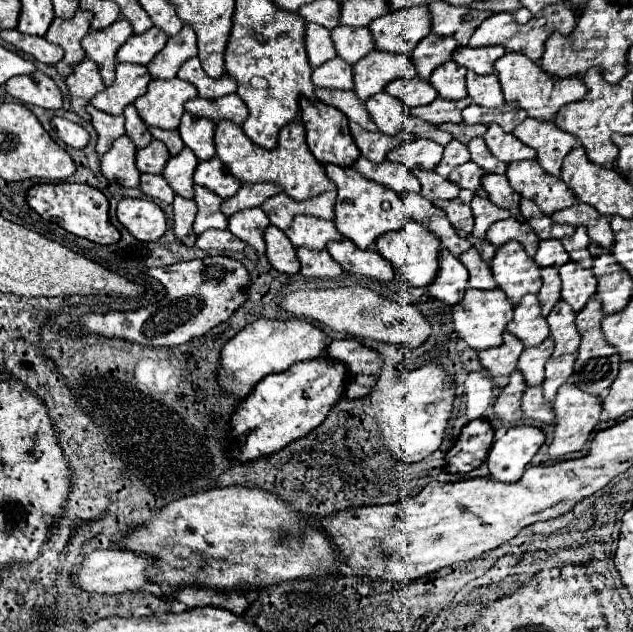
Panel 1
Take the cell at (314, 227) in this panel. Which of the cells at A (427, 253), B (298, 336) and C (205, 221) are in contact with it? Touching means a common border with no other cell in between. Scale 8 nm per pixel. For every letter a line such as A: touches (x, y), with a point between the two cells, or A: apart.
A: apart
B: apart
C: apart

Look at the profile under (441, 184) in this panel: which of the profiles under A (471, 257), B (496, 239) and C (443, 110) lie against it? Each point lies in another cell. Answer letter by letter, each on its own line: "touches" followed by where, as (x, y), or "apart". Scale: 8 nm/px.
A: apart
B: apart
C: apart

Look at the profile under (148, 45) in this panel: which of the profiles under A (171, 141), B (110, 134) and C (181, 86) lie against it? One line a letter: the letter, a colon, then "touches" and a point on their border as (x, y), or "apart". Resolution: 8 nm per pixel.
A: apart
B: apart
C: apart

